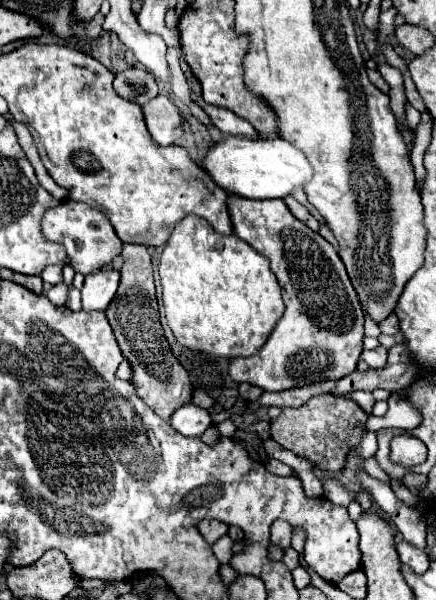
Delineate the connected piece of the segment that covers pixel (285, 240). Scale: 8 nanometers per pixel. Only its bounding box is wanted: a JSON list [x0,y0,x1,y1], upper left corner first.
[228,196,364,392]

